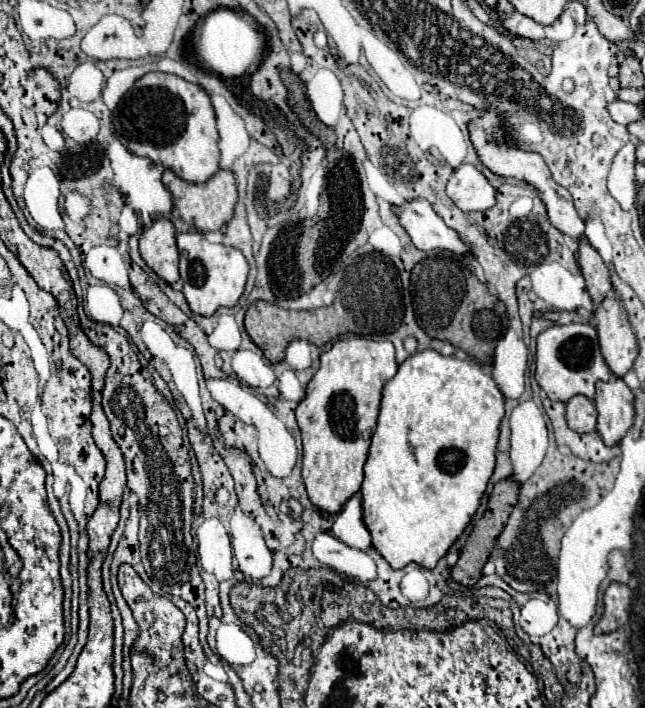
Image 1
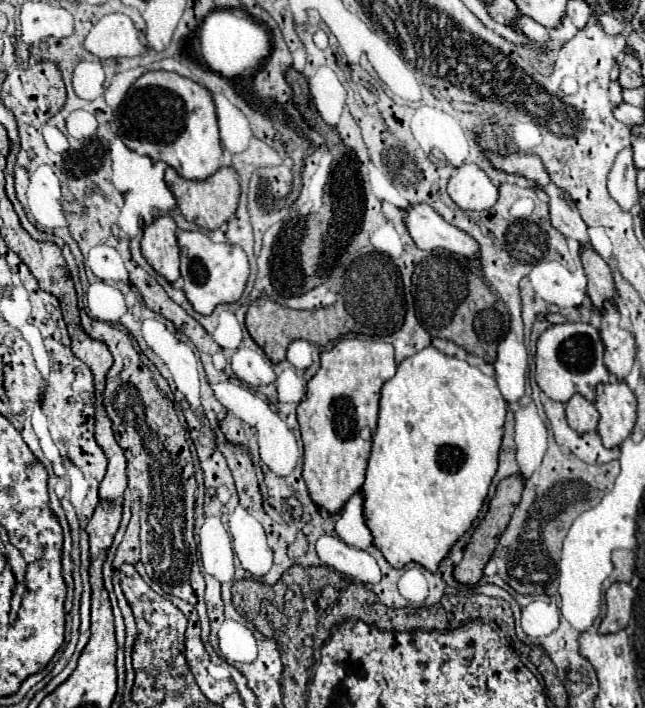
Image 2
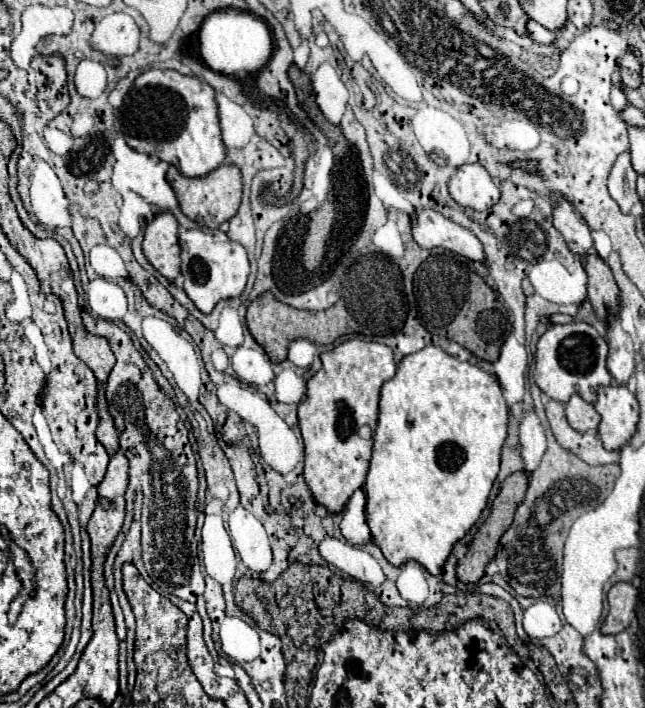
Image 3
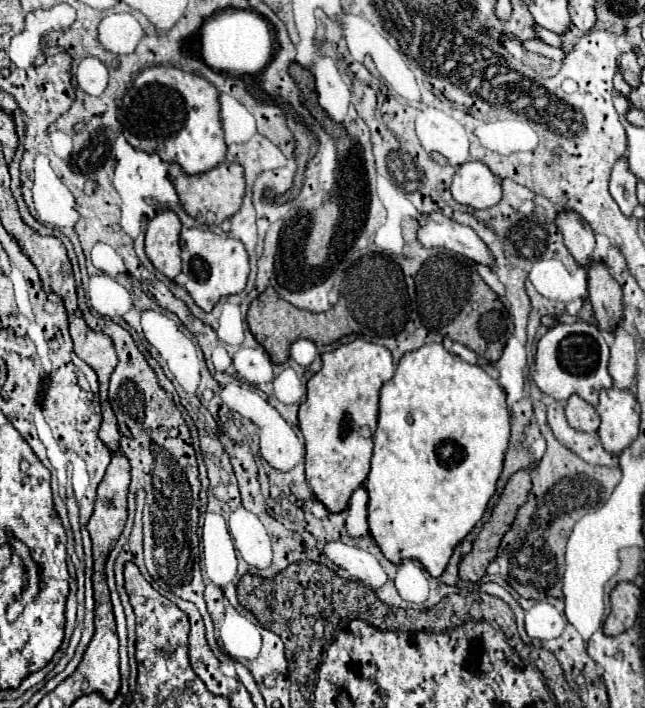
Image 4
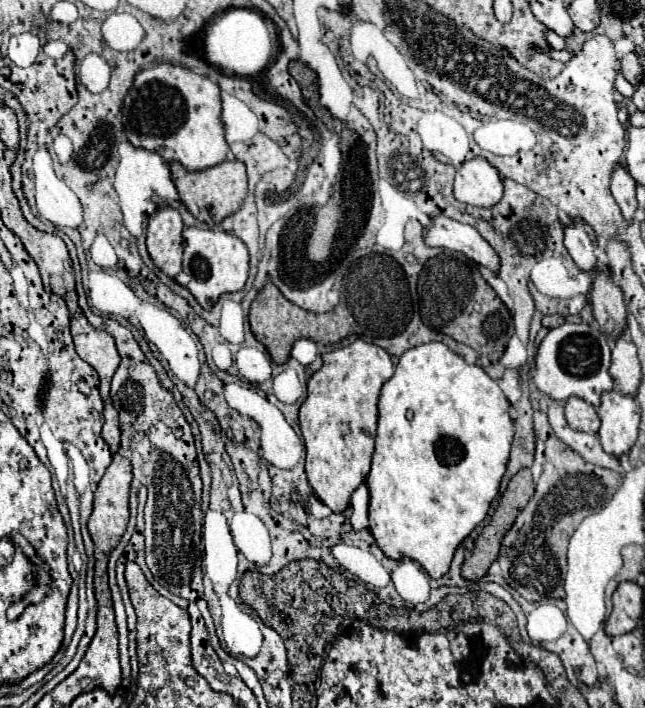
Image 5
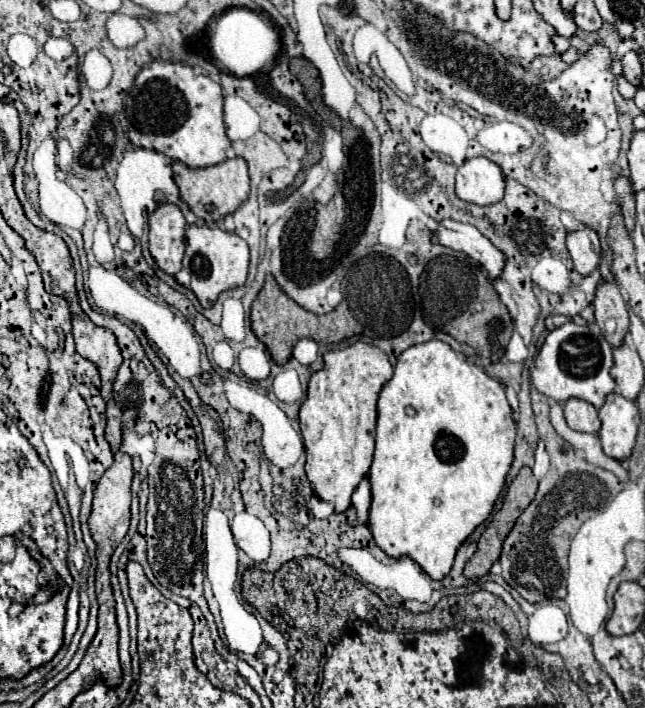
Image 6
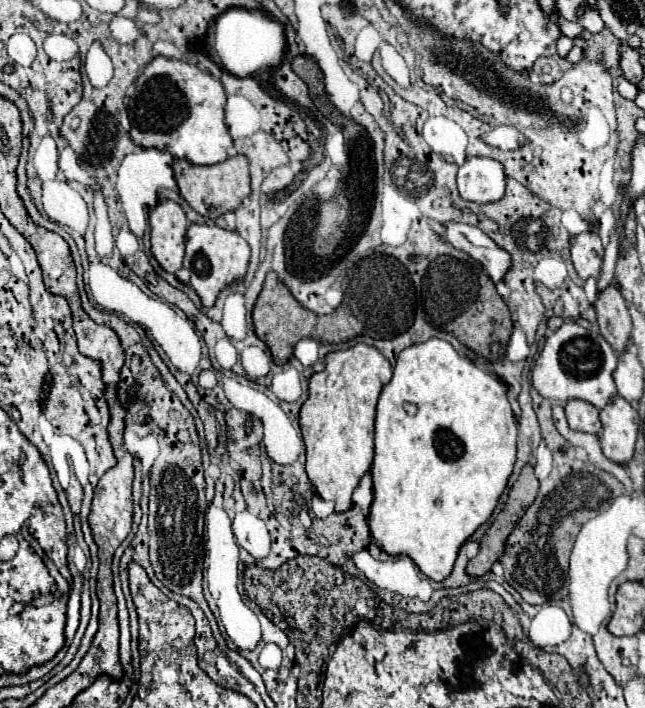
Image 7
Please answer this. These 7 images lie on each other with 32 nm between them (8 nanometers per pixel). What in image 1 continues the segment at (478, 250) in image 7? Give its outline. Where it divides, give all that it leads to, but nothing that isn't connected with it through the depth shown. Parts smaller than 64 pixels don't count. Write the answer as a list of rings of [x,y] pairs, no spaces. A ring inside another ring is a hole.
[[[418,198],[396,208],[400,224],[412,238],[414,246],[420,250],[450,250],[456,254],[470,254],[470,244],[432,210],[432,206]]]

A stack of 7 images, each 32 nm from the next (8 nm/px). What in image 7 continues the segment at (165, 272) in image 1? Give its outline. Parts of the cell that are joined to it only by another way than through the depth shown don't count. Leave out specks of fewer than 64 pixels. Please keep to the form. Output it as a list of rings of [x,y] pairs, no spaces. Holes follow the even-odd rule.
[[[172,200],[158,202],[150,212],[150,242],[152,254],[166,272],[182,268],[184,260],[184,238],[188,220],[180,204]]]

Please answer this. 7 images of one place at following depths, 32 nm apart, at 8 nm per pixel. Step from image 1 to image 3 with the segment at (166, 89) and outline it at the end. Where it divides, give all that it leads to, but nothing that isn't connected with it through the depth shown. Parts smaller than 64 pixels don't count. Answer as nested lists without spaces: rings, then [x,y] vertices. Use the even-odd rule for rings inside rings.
[[[160,68],[144,70],[134,80],[128,94],[124,96],[124,104],[116,110],[116,120],[128,146],[132,146],[138,152],[158,156],[160,160],[178,166],[184,176],[190,176],[190,178],[206,176],[208,172],[216,170],[226,158],[214,88],[196,76],[186,76],[176,70],[160,70]]]

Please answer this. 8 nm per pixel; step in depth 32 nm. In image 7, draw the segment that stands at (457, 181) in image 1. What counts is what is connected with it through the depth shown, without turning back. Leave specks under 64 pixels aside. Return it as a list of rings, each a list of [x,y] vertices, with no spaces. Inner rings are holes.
[[[468,158],[458,170],[458,190],[464,200],[478,204],[500,200],[506,190],[504,166],[492,158]]]

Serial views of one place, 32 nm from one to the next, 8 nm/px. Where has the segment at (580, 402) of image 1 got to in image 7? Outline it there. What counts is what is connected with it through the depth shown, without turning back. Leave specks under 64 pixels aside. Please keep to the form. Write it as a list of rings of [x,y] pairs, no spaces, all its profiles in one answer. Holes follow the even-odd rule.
[[[568,400],[566,402],[566,418],[572,430],[598,434],[600,432],[600,410],[584,400]]]

